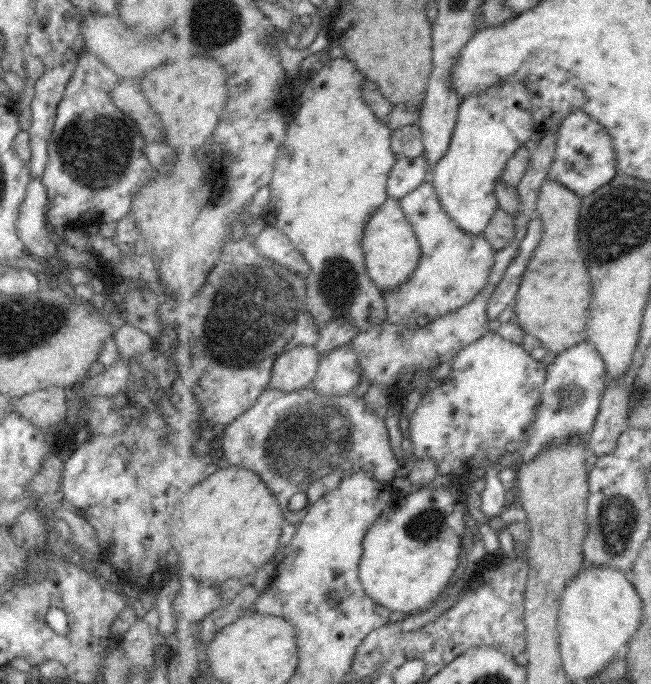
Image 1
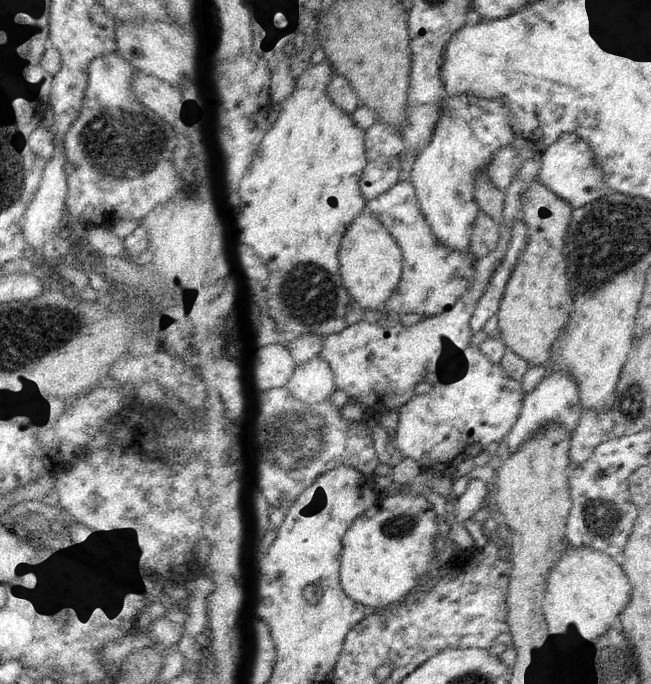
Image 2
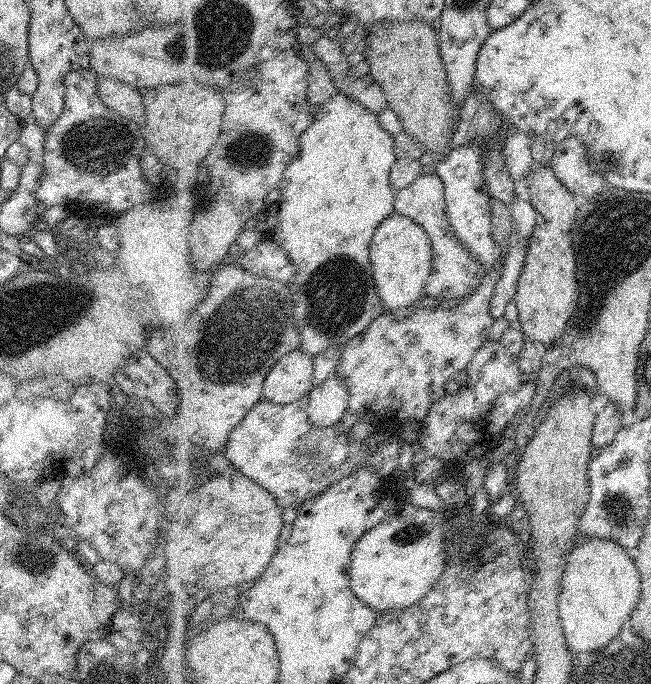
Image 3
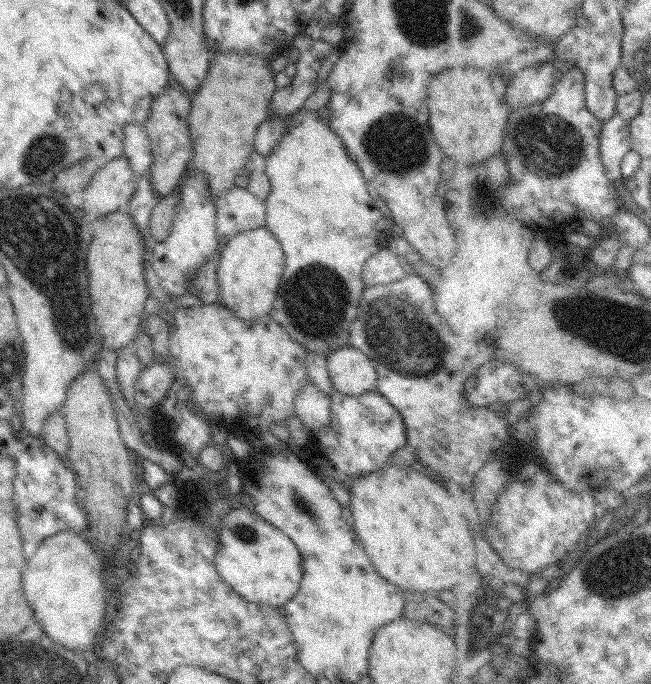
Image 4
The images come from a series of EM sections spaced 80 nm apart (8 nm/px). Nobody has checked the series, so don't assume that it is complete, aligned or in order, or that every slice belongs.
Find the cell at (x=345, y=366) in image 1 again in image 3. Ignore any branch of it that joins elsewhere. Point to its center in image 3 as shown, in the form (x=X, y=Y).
(x=330, y=403)

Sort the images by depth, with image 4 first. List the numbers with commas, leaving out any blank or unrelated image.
4, 3, 2, 1

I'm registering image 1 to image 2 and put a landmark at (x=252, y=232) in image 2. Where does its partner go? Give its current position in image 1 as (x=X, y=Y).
(x=287, y=226)

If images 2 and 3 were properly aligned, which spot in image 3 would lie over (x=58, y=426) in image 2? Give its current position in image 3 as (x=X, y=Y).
(x=65, y=415)

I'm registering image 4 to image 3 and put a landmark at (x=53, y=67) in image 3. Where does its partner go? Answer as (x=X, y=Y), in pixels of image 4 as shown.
(x=595, y=63)

